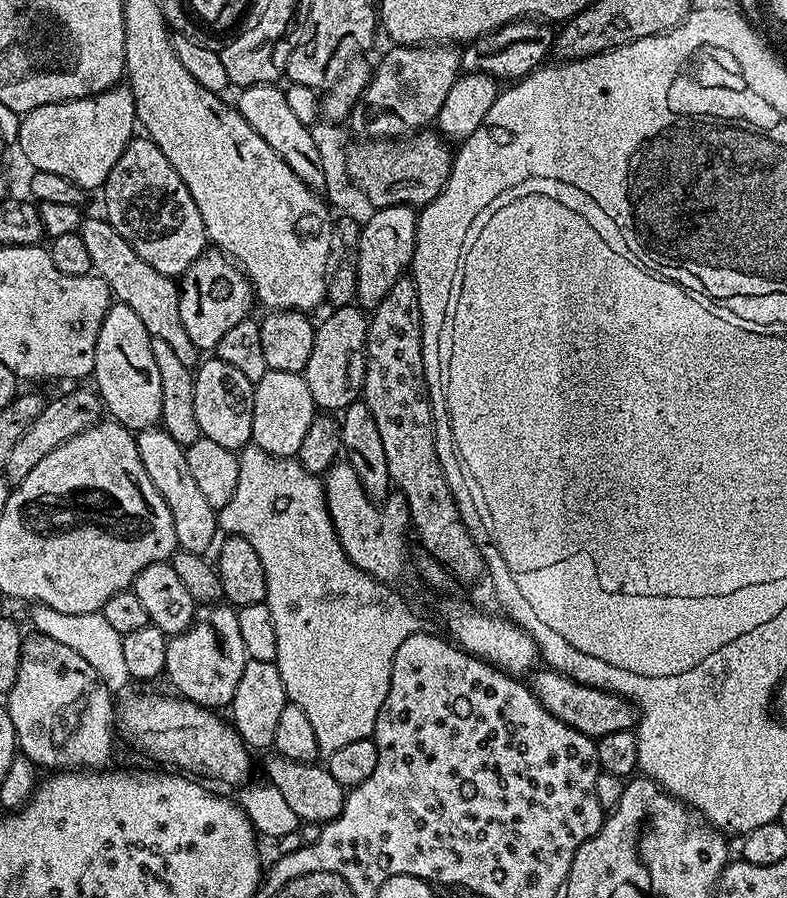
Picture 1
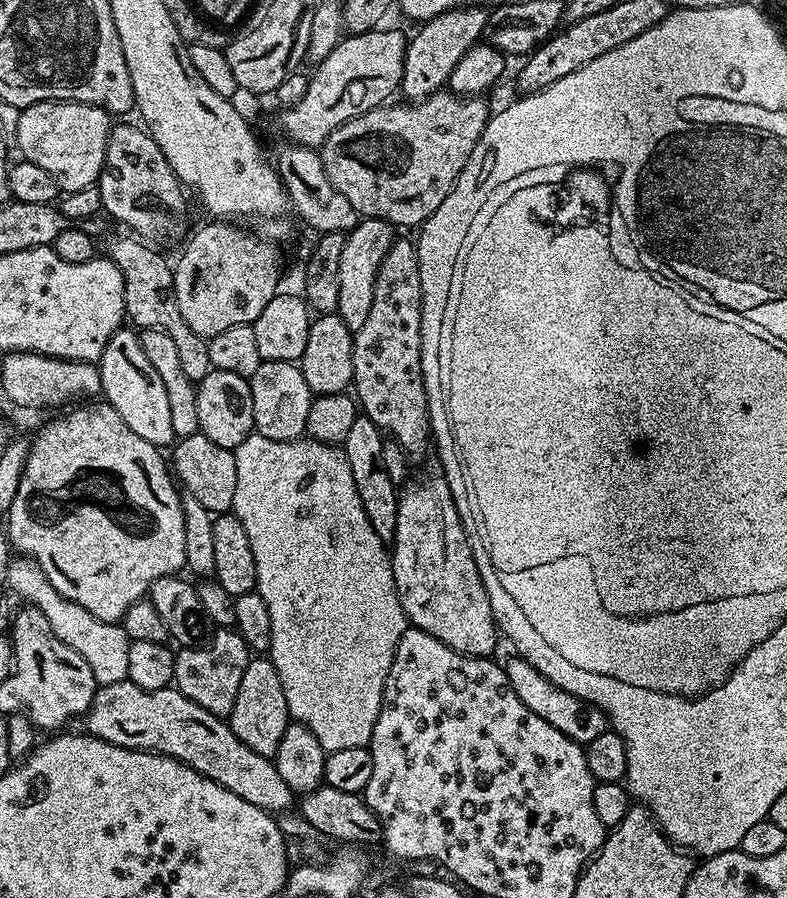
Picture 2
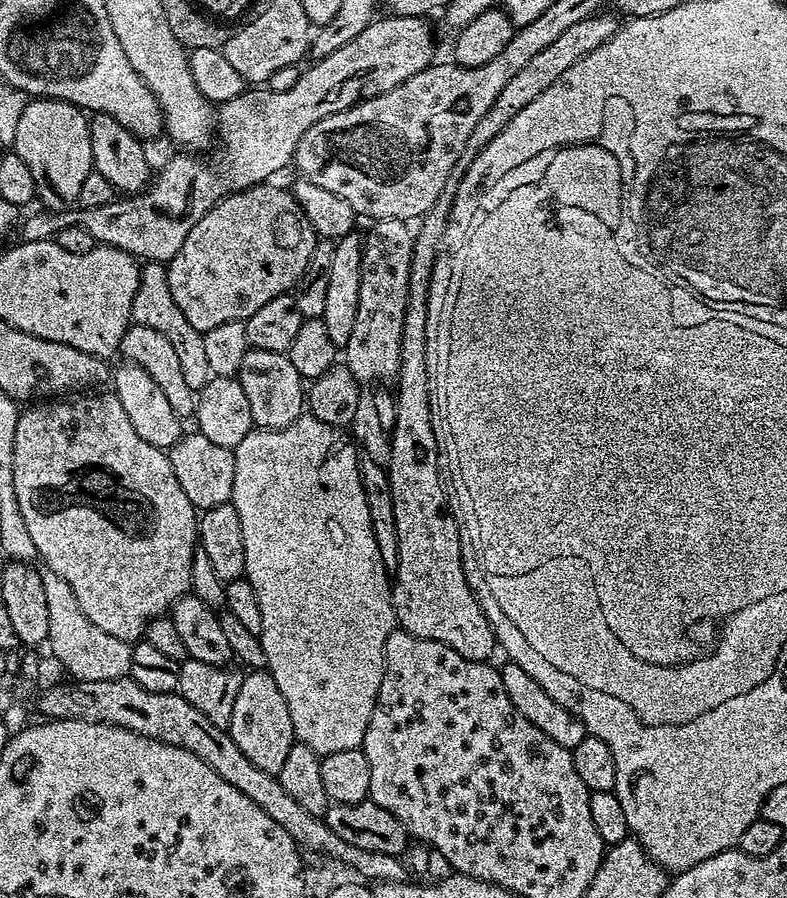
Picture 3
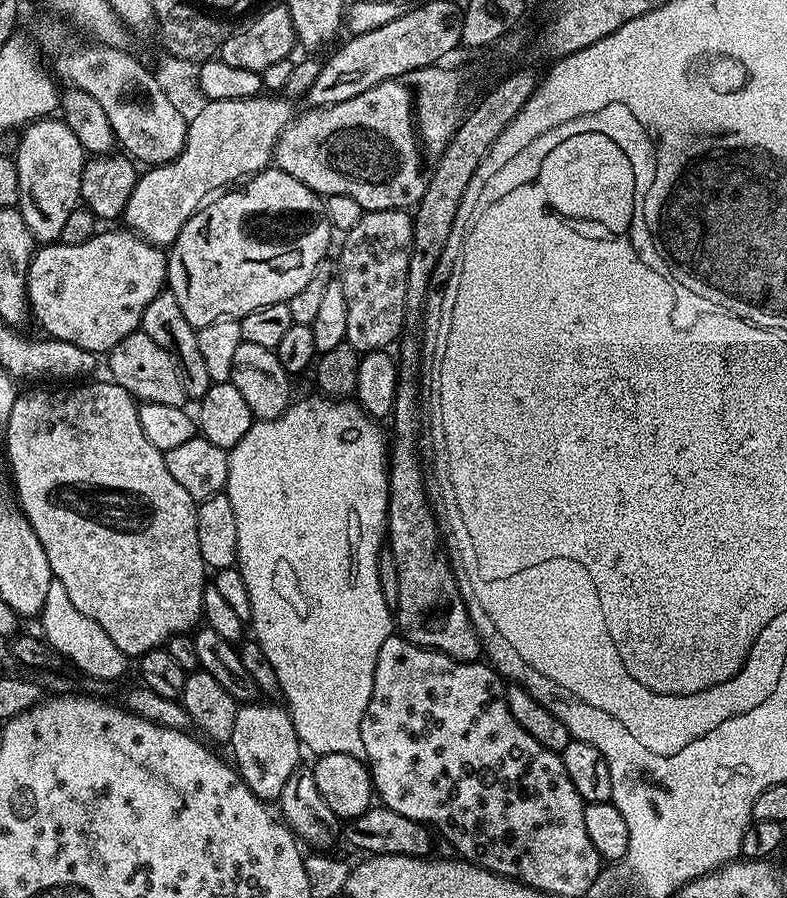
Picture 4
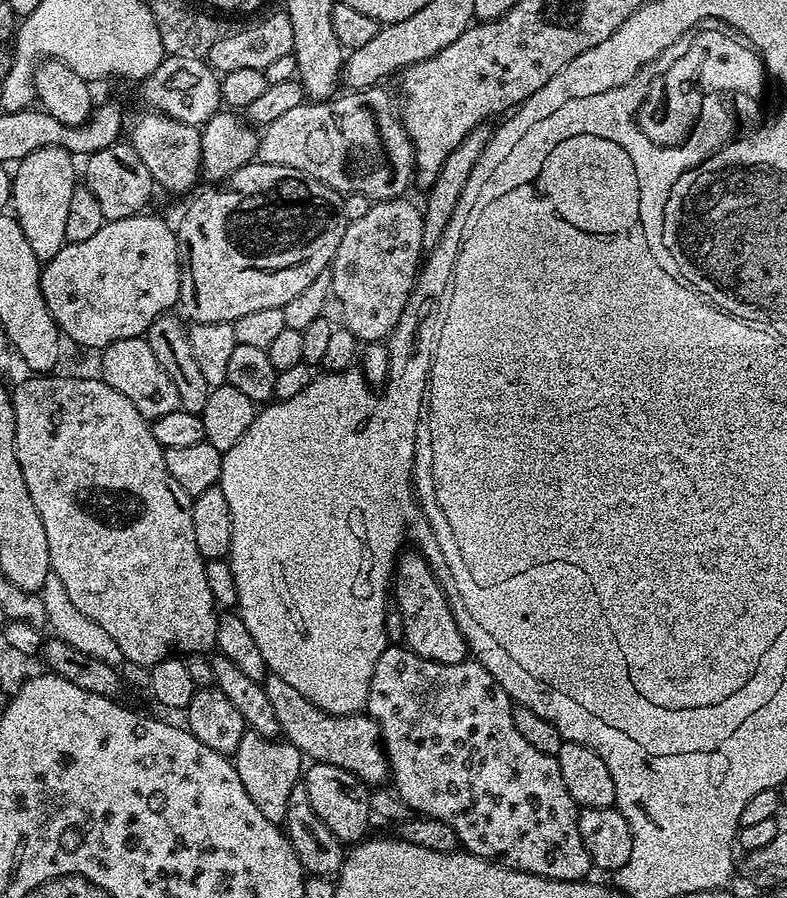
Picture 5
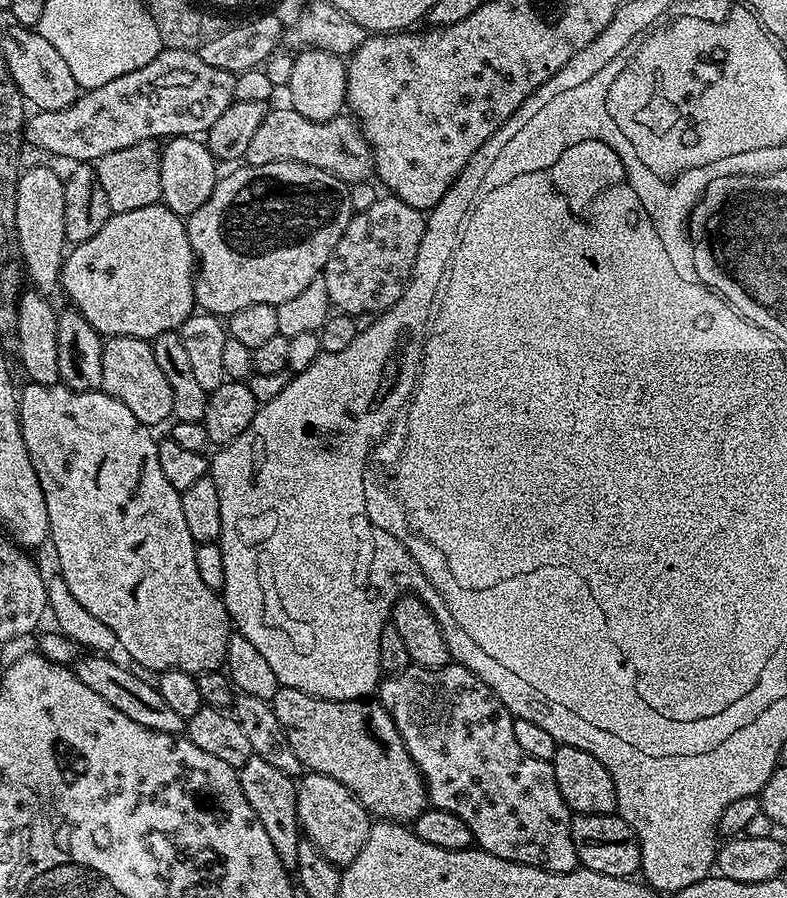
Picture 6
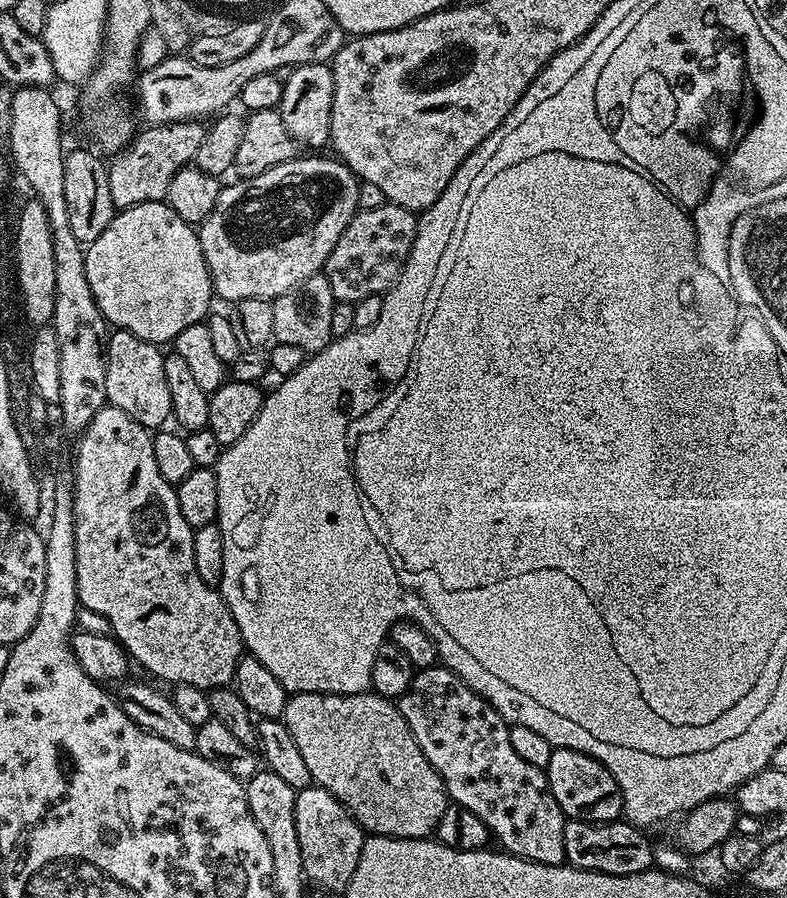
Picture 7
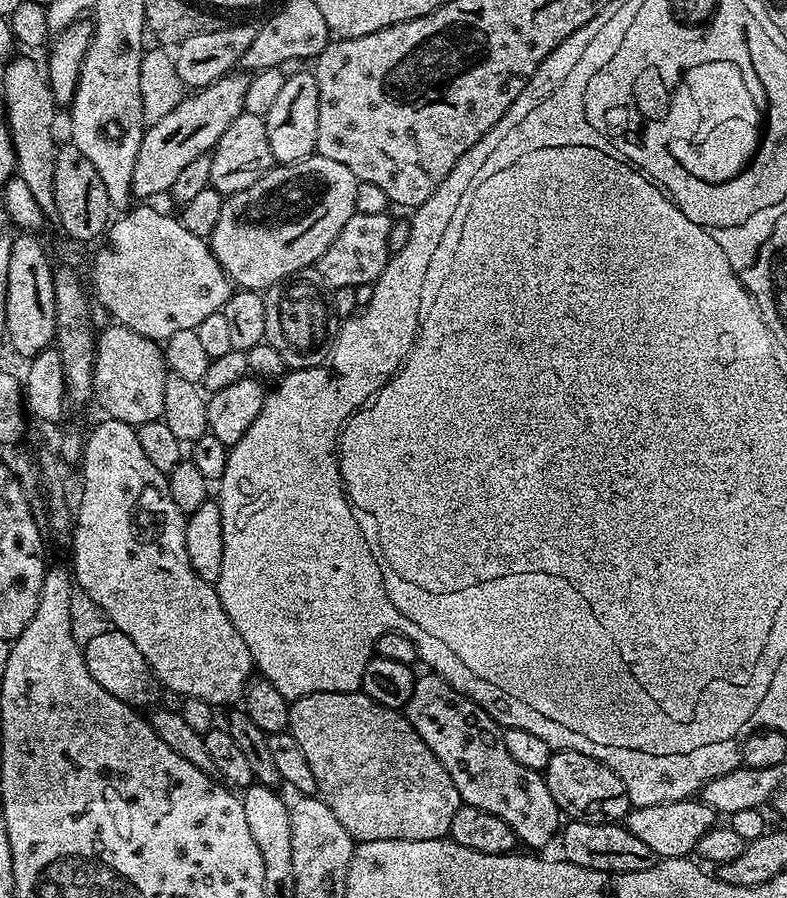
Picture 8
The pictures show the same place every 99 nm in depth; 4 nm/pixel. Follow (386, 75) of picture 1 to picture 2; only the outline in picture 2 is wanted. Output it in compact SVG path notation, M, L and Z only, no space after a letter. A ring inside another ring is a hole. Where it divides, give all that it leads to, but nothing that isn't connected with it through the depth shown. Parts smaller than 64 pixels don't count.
M451 8L434 18L423 21L420 28L408 40L408 49L404 55L404 73L400 79L399 91L405 92L409 101L424 100L428 96L441 91L447 85L450 74L458 62L462 62L462 54L475 44L481 43L488 27L488 12L485 9Z

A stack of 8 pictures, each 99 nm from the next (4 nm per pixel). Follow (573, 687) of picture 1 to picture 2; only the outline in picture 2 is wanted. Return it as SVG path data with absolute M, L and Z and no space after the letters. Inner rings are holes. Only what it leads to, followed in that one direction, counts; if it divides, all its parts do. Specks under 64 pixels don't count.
M513 655L512 660L503 661L502 667L514 694L518 694L518 699L526 706L526 710L534 710L538 718L543 718L545 722L550 722L554 730L562 730L566 738L570 738L579 744L589 744L598 738L598 734L609 731L610 725L608 717L598 706L578 698L575 692L562 690L562 686L554 686L546 674L538 674L530 662L526 662L522 657Z

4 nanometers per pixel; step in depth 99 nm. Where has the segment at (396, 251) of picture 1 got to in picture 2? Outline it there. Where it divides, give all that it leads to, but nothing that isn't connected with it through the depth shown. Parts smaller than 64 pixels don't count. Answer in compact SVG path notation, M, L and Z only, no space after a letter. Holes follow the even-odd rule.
M361 219L344 237L342 256L338 261L338 304L335 315L346 322L346 326L354 334L362 330L366 317L370 315L370 301L374 298L374 278L378 274L378 266L390 250L394 239L393 225L384 220Z

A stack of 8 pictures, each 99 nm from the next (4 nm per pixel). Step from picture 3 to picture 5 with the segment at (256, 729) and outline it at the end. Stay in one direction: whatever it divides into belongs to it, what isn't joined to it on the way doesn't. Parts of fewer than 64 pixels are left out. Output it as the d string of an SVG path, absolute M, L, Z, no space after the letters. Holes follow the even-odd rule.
M245 731L242 742L238 742L238 750L234 754L234 763L238 770L238 778L242 778L242 786L246 786L246 794L254 806L270 822L283 825L286 806L290 804L290 790L302 780L302 754L283 738L271 740L262 734Z

